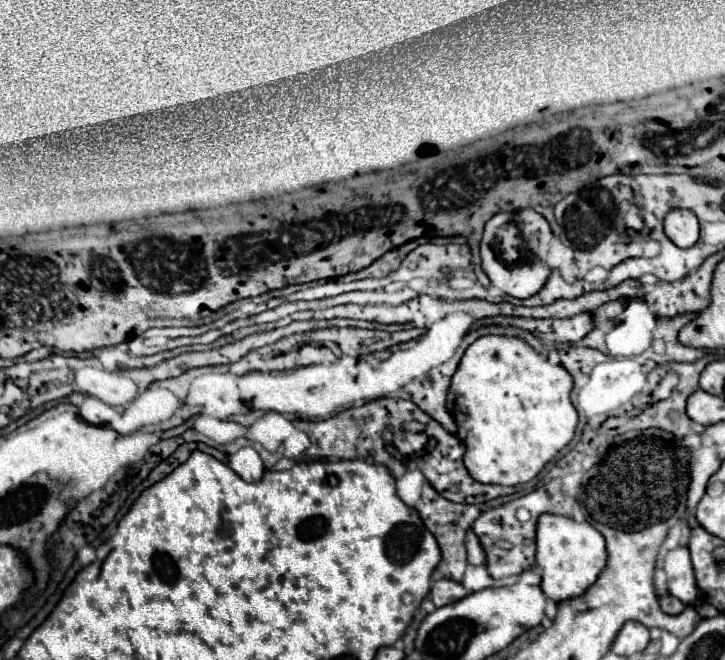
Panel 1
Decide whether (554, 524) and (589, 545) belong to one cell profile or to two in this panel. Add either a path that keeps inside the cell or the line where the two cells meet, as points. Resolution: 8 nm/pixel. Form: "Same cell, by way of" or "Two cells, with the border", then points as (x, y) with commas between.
Same cell, by way of (590, 539)

